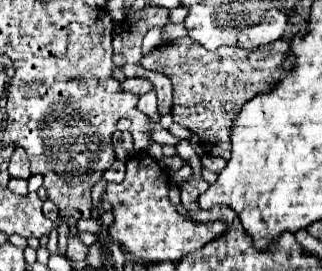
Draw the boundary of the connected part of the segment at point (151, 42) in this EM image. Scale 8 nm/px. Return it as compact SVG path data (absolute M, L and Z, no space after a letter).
M154 27L145 34L142 43L142 54L149 54L154 48L162 44L161 33L161 27Z

